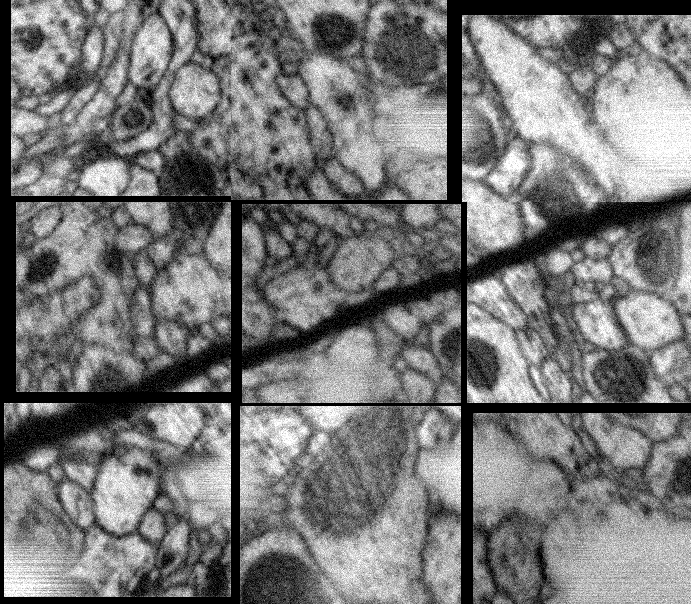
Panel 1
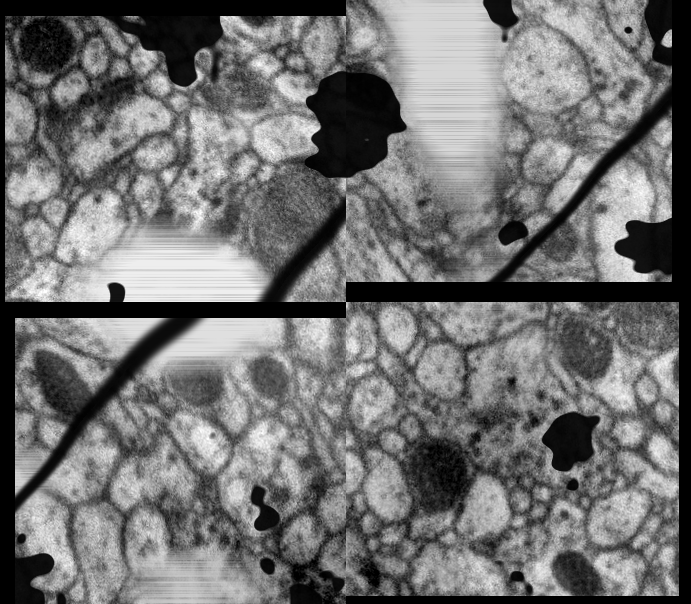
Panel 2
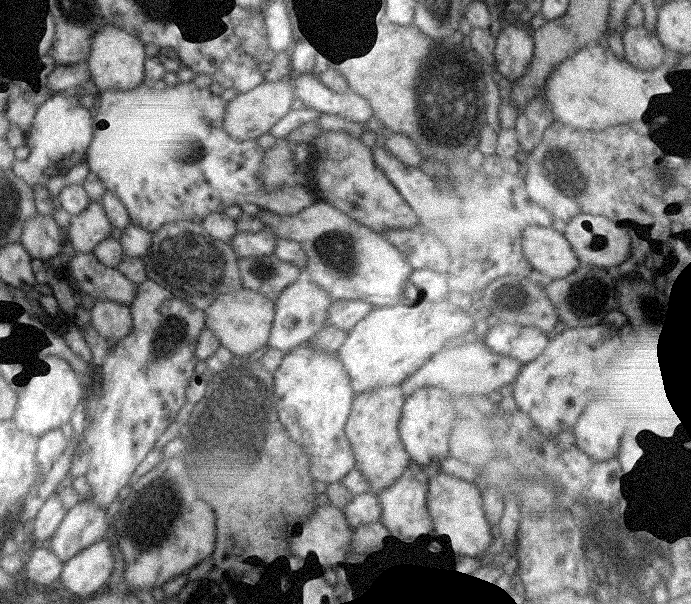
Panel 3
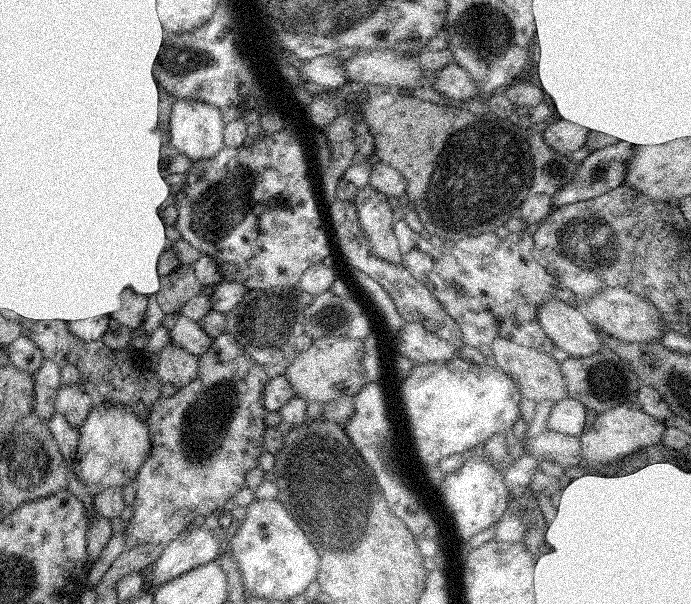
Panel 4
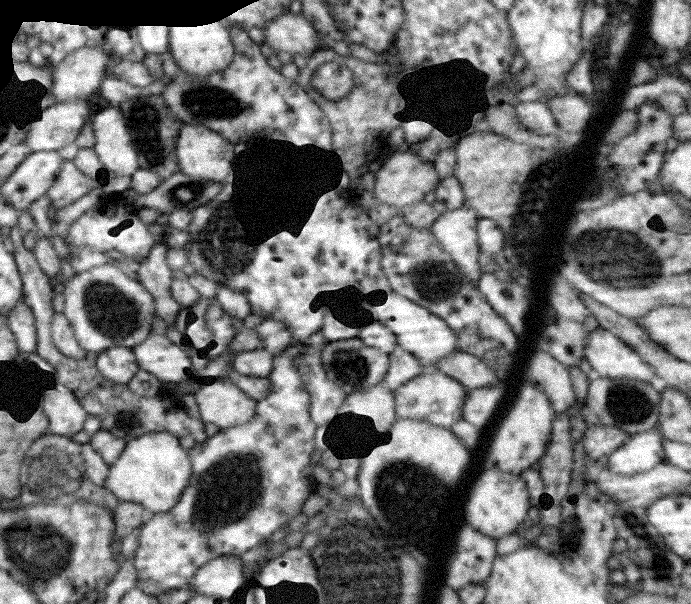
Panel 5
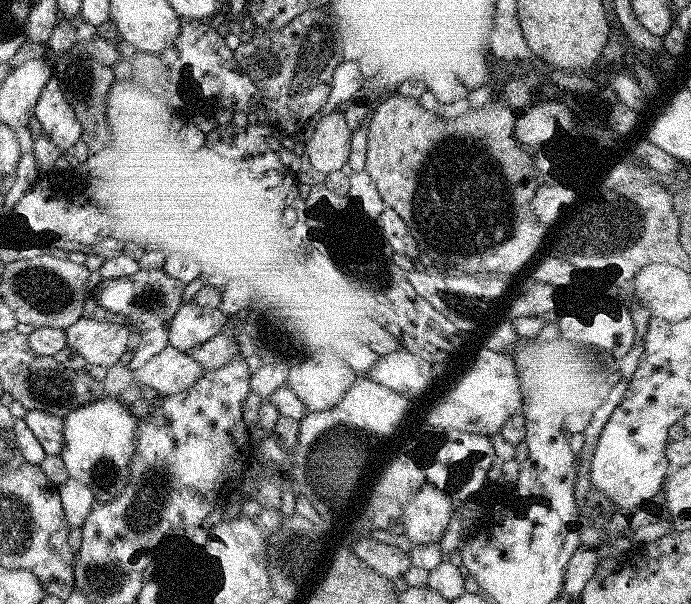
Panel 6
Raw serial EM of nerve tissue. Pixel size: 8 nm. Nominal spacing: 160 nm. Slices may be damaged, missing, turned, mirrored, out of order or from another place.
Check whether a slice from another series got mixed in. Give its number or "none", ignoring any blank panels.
none

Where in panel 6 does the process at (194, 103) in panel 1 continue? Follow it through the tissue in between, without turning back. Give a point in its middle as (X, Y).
(144, 17)

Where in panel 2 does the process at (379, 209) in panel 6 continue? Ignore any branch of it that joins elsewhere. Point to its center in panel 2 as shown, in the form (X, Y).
(357, 250)

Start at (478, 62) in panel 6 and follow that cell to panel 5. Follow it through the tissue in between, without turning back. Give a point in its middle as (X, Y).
(571, 112)

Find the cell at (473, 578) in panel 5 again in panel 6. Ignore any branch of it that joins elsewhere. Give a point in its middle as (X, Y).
(425, 520)

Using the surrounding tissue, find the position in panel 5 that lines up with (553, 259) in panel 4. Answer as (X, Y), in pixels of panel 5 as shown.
(575, 272)

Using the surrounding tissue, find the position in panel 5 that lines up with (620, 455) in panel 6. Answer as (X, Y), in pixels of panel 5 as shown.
(674, 505)

